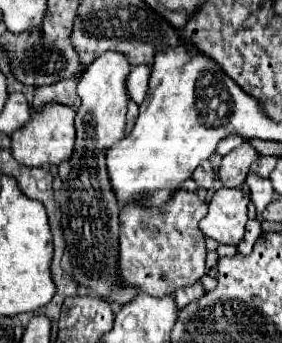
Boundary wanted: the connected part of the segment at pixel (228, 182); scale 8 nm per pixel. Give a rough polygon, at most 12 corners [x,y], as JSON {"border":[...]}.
{"border":[[244,142],[222,158],[218,178],[226,188],[246,180],[258,150]]}

